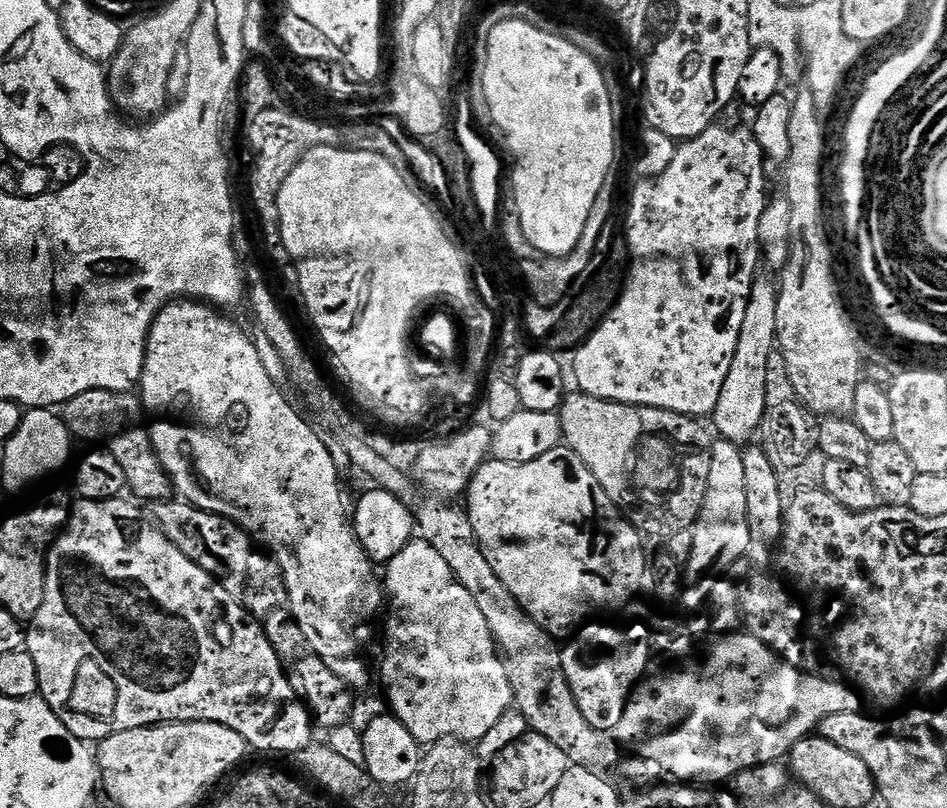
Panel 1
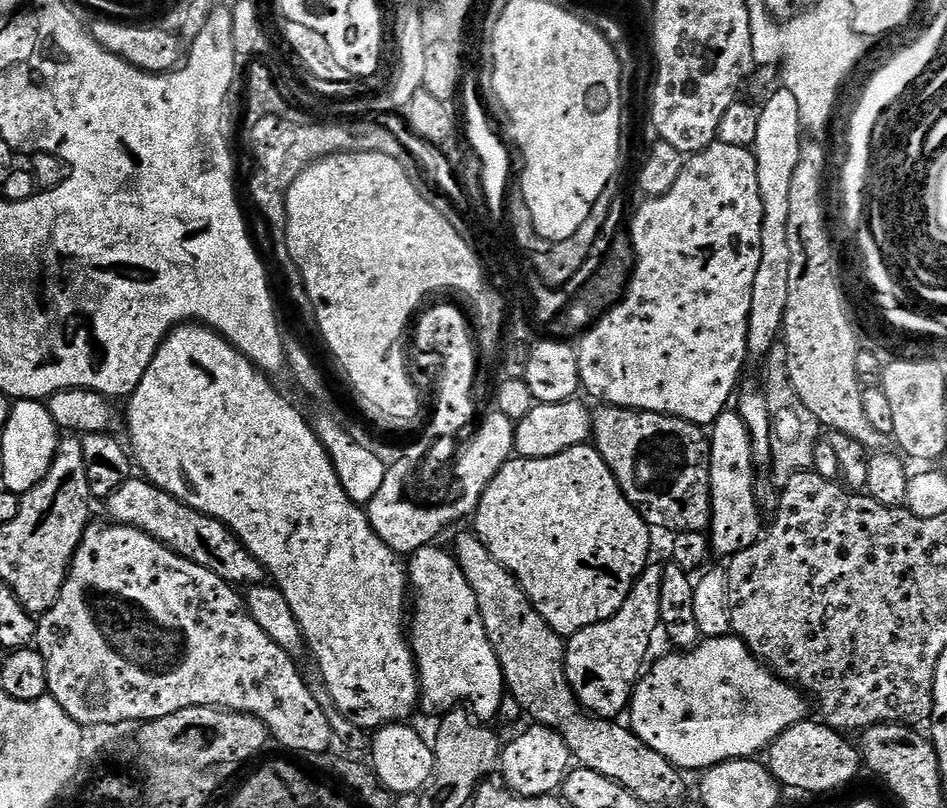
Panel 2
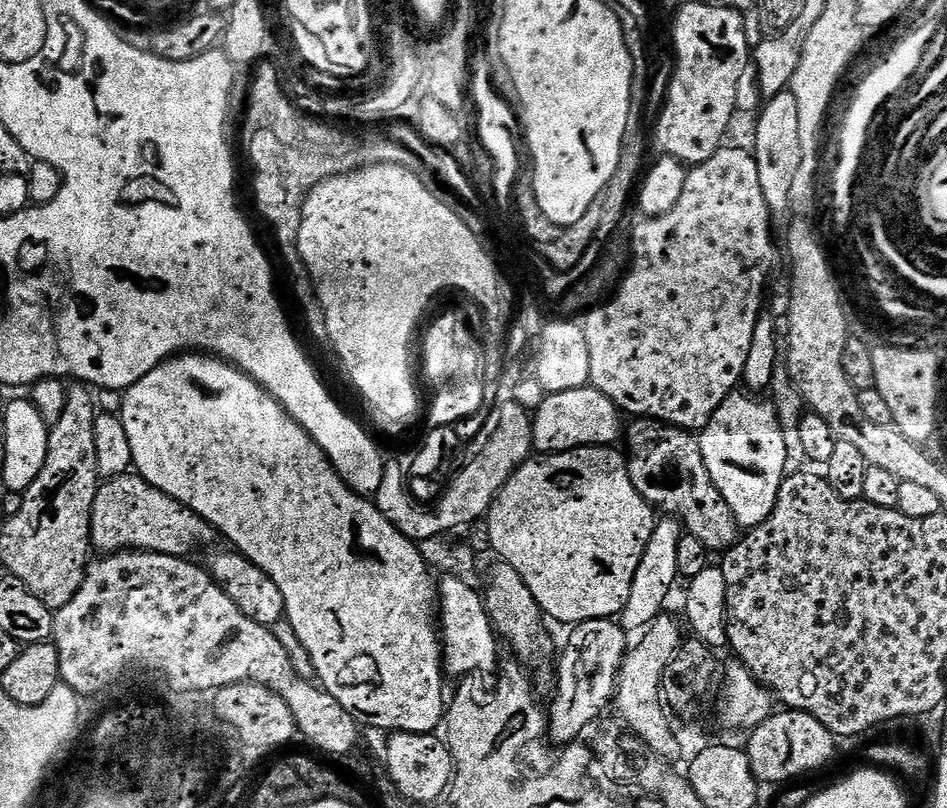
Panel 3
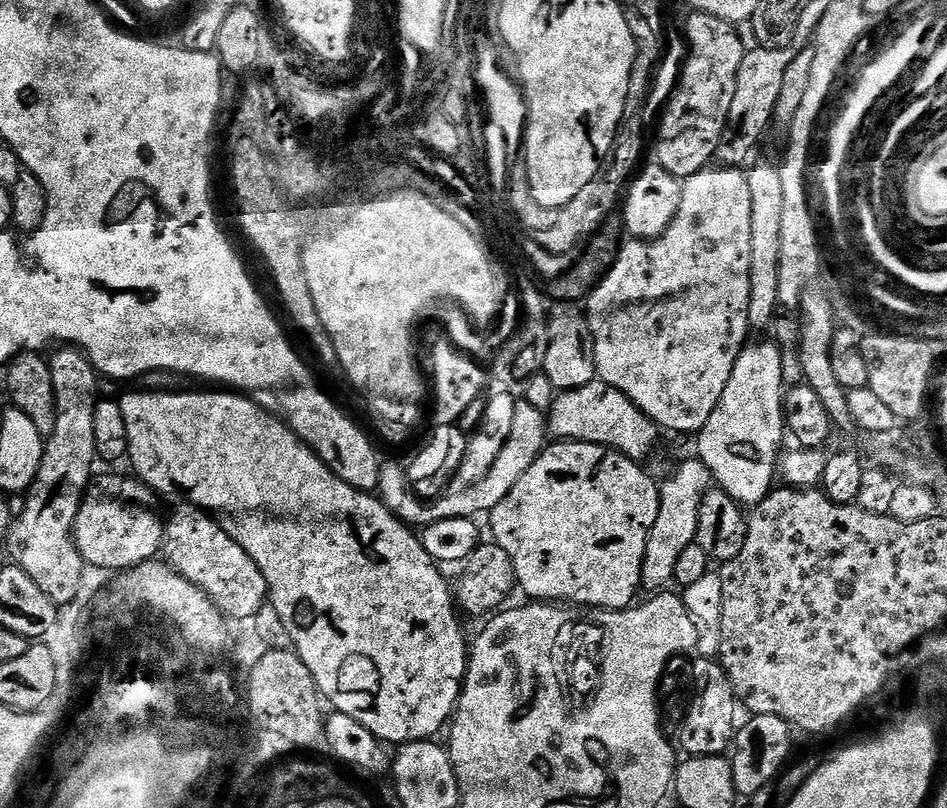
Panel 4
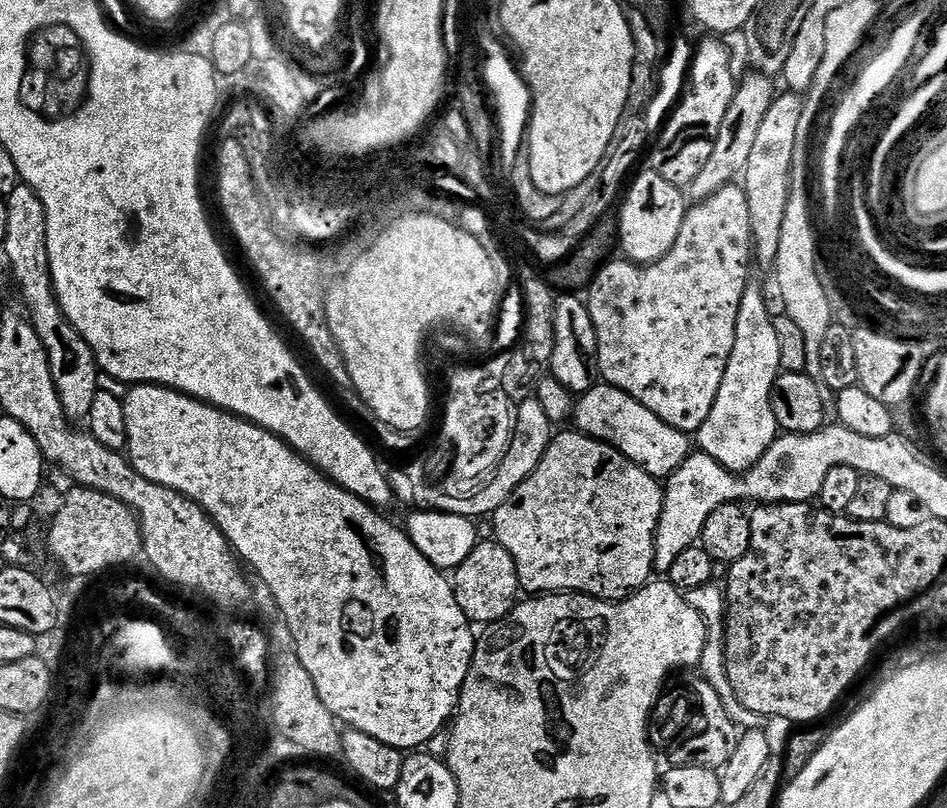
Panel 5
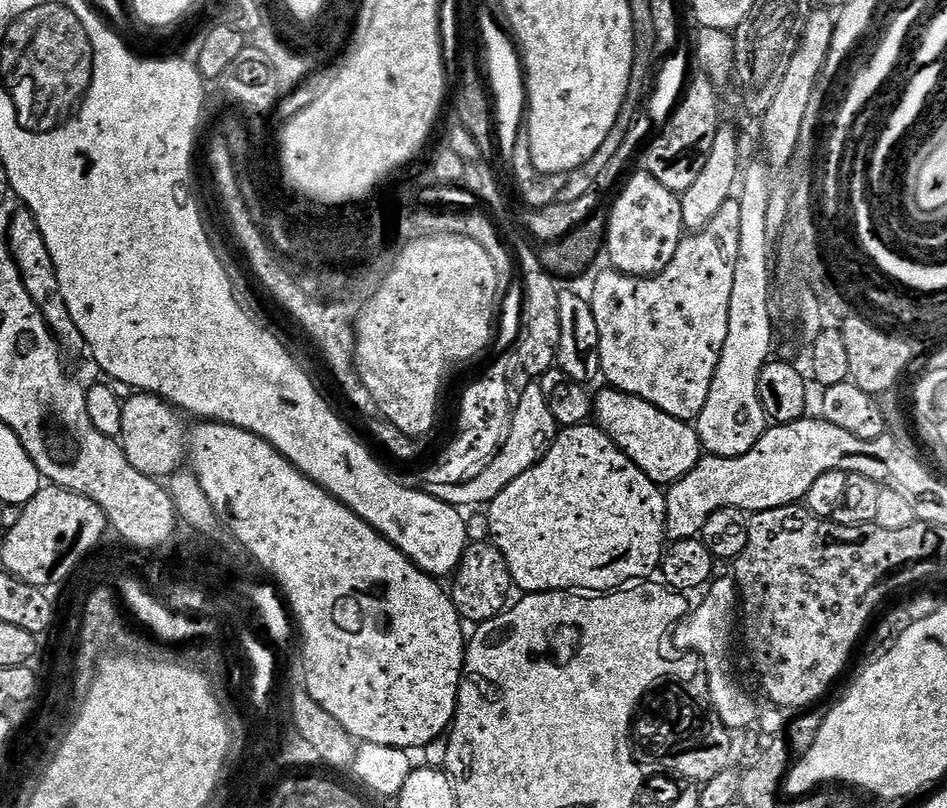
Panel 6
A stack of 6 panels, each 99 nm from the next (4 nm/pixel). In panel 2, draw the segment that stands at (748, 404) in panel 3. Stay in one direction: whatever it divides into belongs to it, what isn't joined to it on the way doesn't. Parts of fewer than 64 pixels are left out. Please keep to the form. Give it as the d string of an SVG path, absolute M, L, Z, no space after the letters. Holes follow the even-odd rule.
M725 410L710 425L710 478L712 479L712 522L710 525L710 548L723 558L731 558L746 550L762 535L760 508L756 505L756 479L752 462L752 447L739 411Z

